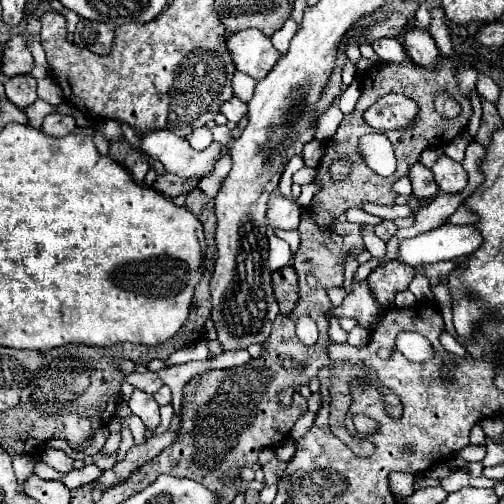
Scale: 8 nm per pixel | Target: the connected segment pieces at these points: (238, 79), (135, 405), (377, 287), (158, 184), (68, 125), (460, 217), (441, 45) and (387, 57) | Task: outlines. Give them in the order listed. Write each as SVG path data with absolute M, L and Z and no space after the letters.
M234 72L232 90L234 90L234 96L236 98L240 98L242 102L248 102L252 98L254 86L256 86L256 80L254 78L250 78L248 74L242 74L242 72Z
M134 390L128 406L130 406L132 414L136 414L150 432L154 432L158 428L158 424L160 424L158 404L156 404L156 400L150 394L140 392L140 390Z
M392 260L388 264L378 266L370 276L368 284L376 292L376 298L382 308L390 308L394 304L396 292L402 292L412 282L416 270L408 268L408 264L400 264L398 260Z
M162 174L154 180L154 184L150 188L154 188L156 192L160 192L168 198L176 198L182 192L188 192L188 180L182 180L176 174Z
M48 114L42 122L42 132L48 134L48 136L54 136L54 138L62 138L62 136L68 136L76 130L76 122L72 116L64 116L64 114Z
M460 206L460 208L458 208L446 222L452 222L452 224L454 224L454 222L464 222L464 224L472 224L472 222L474 222L474 224L476 224L476 220L478 220L476 212L466 210L464 206Z
M442 8L432 10L430 34L432 34L432 38L436 40L436 46L438 46L438 50L440 50L444 56L454 56L454 48L452 48L452 42L450 42L450 30L448 30L448 26L446 26L446 16L444 16Z
M378 38L372 42L372 48L384 62L404 62L408 58L398 38Z

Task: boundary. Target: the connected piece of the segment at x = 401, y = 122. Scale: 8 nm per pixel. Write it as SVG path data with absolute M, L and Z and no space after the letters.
M386 94L364 112L364 120L376 130L396 130L410 128L416 120L416 114L418 106L408 96Z

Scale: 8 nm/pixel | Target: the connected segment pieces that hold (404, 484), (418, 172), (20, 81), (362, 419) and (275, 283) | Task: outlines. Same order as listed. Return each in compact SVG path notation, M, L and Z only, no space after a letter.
M392 472L392 476L388 476L388 484L392 488L392 494L396 498L406 498L410 496L414 490L412 490L412 482L414 482L414 476L408 476L404 472Z
M416 162L412 164L412 170L408 170L408 178L412 182L412 190L418 198L434 198L434 194L438 192L438 184L434 182L432 170L426 168L424 164Z
M30 74L24 76L14 76L10 78L6 84L6 96L12 104L16 104L18 108L26 108L30 104L36 102L36 80Z
M354 414L352 422L354 422L354 428L356 428L358 432L362 432L362 434L378 432L378 422L372 420L372 418L368 418L368 416L364 416L364 414Z
M284 266L272 274L272 288L280 314L288 316L298 302L298 276L292 266Z

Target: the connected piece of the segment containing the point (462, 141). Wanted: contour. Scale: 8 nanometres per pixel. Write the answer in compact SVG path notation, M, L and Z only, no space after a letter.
M462 132L460 136L456 136L446 146L444 146L444 154L448 154L454 161L462 163L464 160L464 152L468 148L468 144L472 144L474 138L468 132Z

